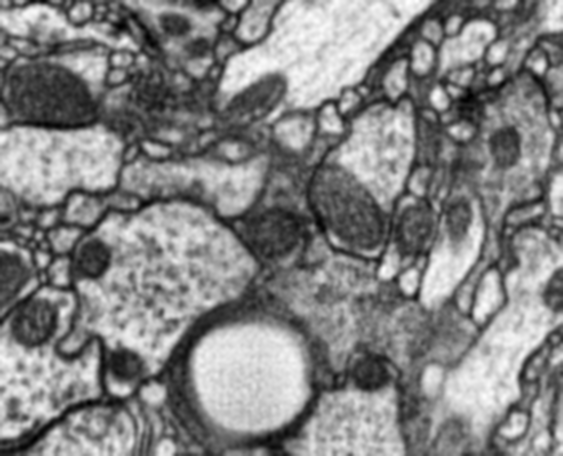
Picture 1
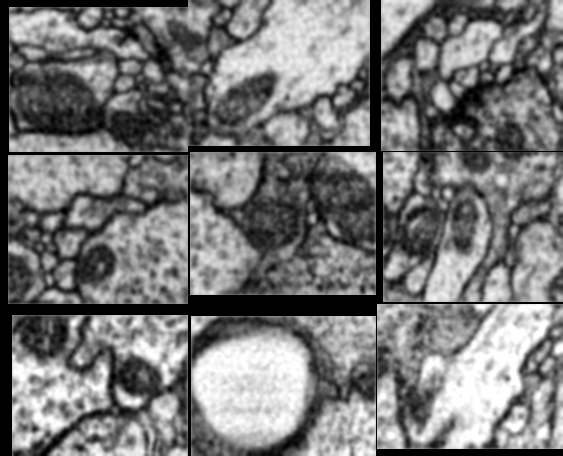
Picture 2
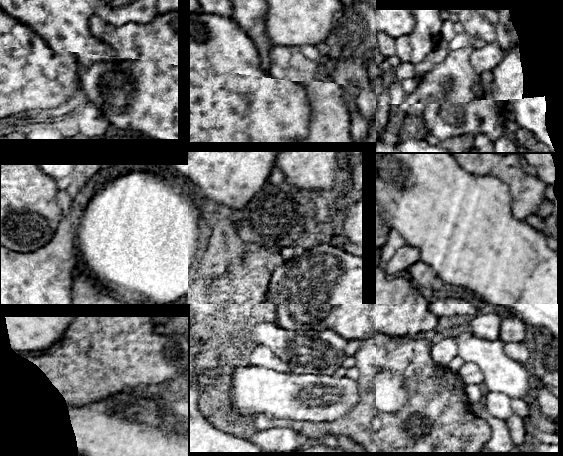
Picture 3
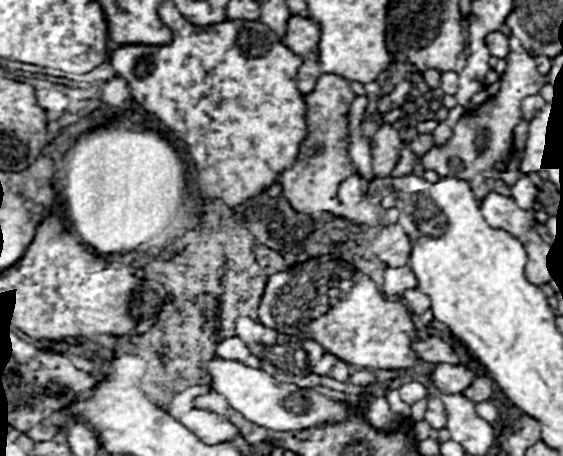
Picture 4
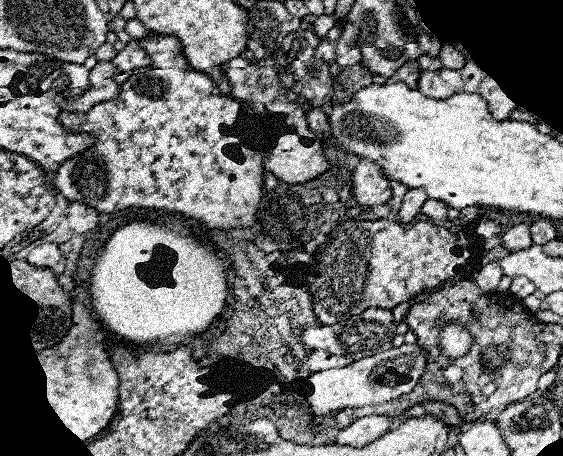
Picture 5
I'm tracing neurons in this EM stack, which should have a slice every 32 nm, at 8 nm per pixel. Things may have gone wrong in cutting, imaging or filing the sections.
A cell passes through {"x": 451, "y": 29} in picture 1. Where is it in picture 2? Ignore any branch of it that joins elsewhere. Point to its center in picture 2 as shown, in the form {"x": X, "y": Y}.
{"x": 457, "y": 25}

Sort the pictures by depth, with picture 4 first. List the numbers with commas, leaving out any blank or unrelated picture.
4, 1, 2, 5, 3

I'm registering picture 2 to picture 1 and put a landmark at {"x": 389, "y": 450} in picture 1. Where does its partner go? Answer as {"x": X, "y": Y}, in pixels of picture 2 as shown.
{"x": 390, "y": 443}

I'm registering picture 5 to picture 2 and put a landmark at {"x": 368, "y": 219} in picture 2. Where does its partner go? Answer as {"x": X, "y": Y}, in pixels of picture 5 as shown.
{"x": 342, "y": 295}

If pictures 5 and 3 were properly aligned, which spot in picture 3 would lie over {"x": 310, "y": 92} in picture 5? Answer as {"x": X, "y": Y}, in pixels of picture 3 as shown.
{"x": 365, "y": 104}

